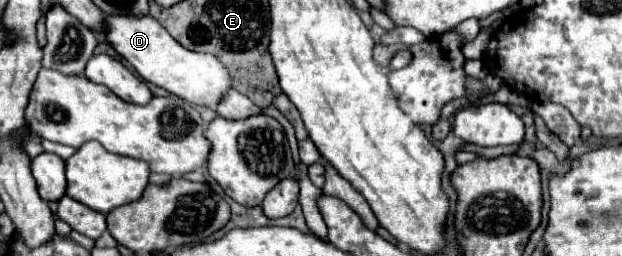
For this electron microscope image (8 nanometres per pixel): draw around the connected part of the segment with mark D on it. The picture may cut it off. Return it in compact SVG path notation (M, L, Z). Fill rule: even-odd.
M106 16L106 34L104 38L114 46L114 50L130 62L130 66L146 80L152 82L170 94L180 96L190 104L216 108L226 96L226 90L232 88L228 68L214 56L206 52L192 52L178 44L166 28L162 28L152 16L134 18L134 16Z

